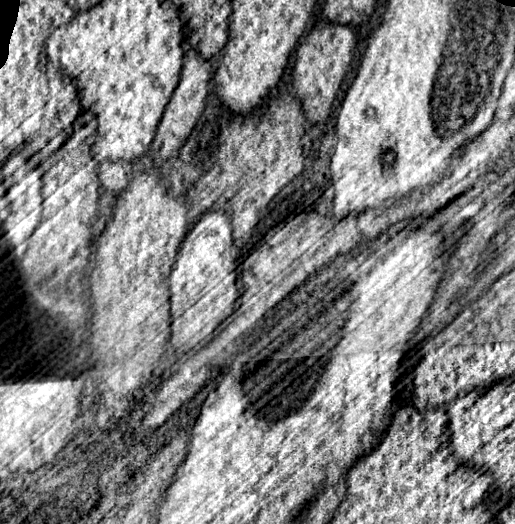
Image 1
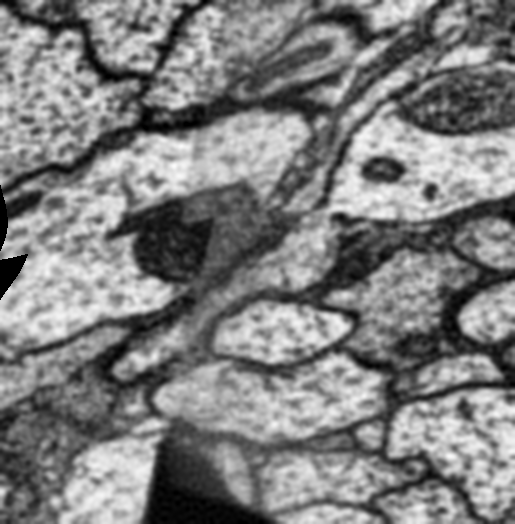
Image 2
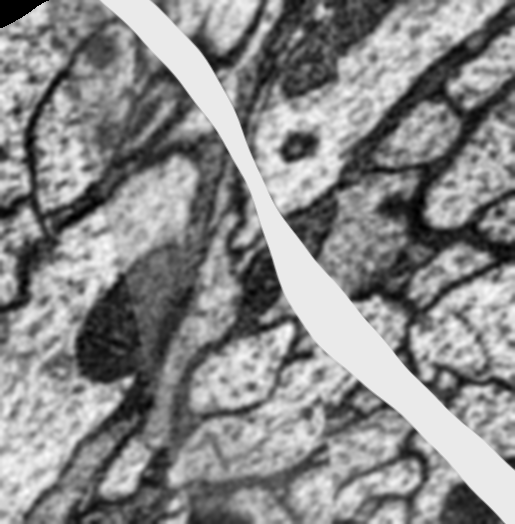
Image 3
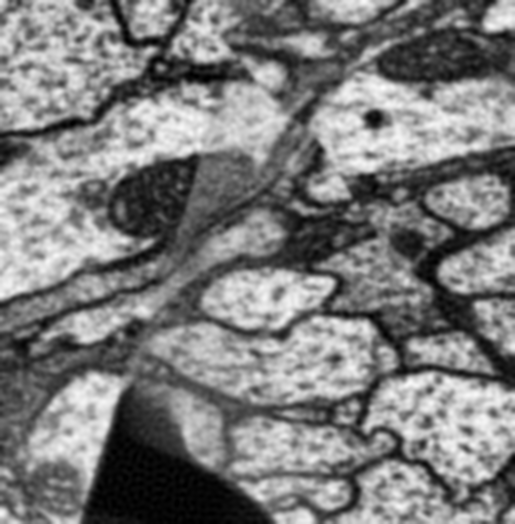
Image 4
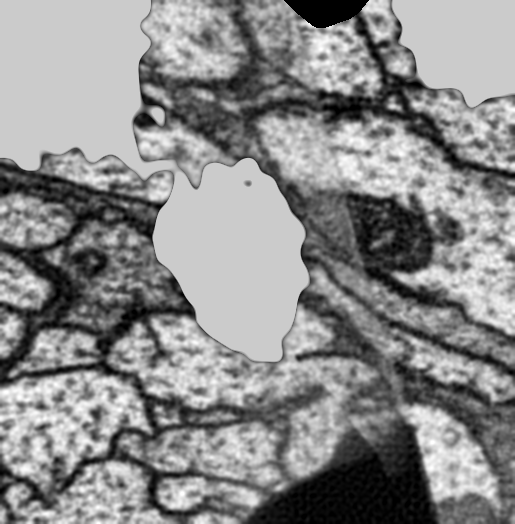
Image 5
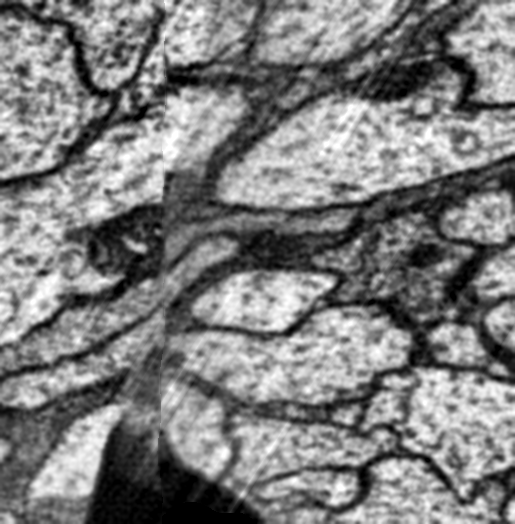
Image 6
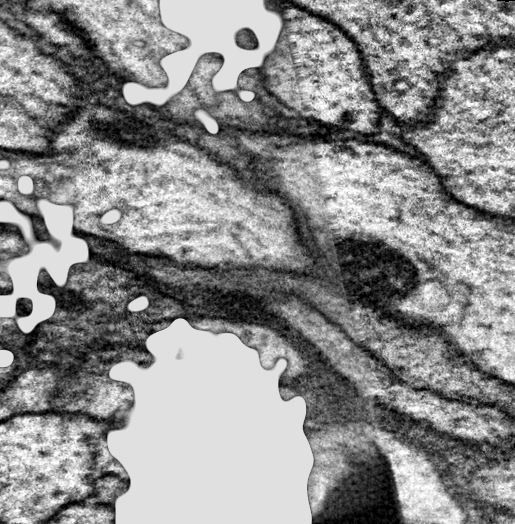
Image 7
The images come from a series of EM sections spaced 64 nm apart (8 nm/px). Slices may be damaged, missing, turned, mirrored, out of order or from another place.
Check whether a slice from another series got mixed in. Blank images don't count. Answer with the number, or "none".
none

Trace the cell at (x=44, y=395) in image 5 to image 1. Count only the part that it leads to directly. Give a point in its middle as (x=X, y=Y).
(x=123, y=57)

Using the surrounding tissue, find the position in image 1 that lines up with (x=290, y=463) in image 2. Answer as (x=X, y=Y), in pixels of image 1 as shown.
(x=75, y=246)

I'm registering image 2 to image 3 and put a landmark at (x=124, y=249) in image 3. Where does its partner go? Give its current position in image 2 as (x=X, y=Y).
(x=197, y=176)

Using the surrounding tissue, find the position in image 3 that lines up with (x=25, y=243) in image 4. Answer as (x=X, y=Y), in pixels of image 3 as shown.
(x=19, y=453)

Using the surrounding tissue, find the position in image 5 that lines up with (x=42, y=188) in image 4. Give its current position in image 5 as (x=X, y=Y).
(x=500, y=226)

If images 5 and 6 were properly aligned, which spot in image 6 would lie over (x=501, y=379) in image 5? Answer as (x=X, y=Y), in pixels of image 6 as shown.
(x=21, y=383)

